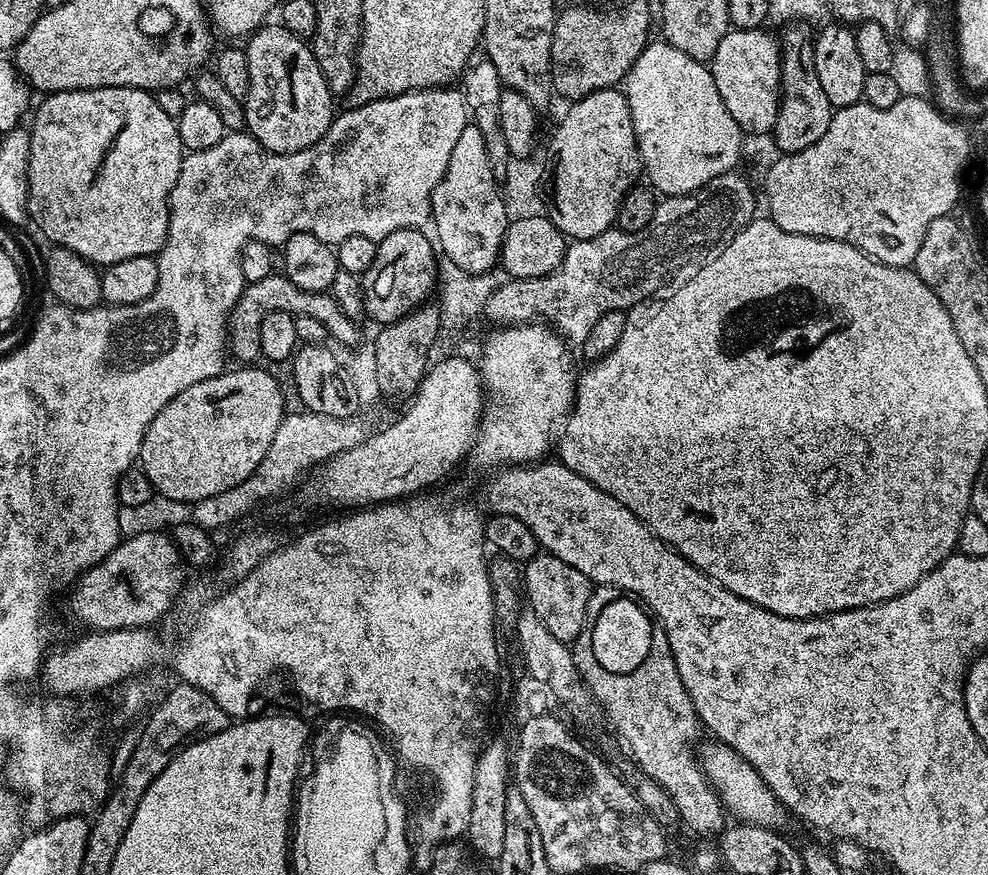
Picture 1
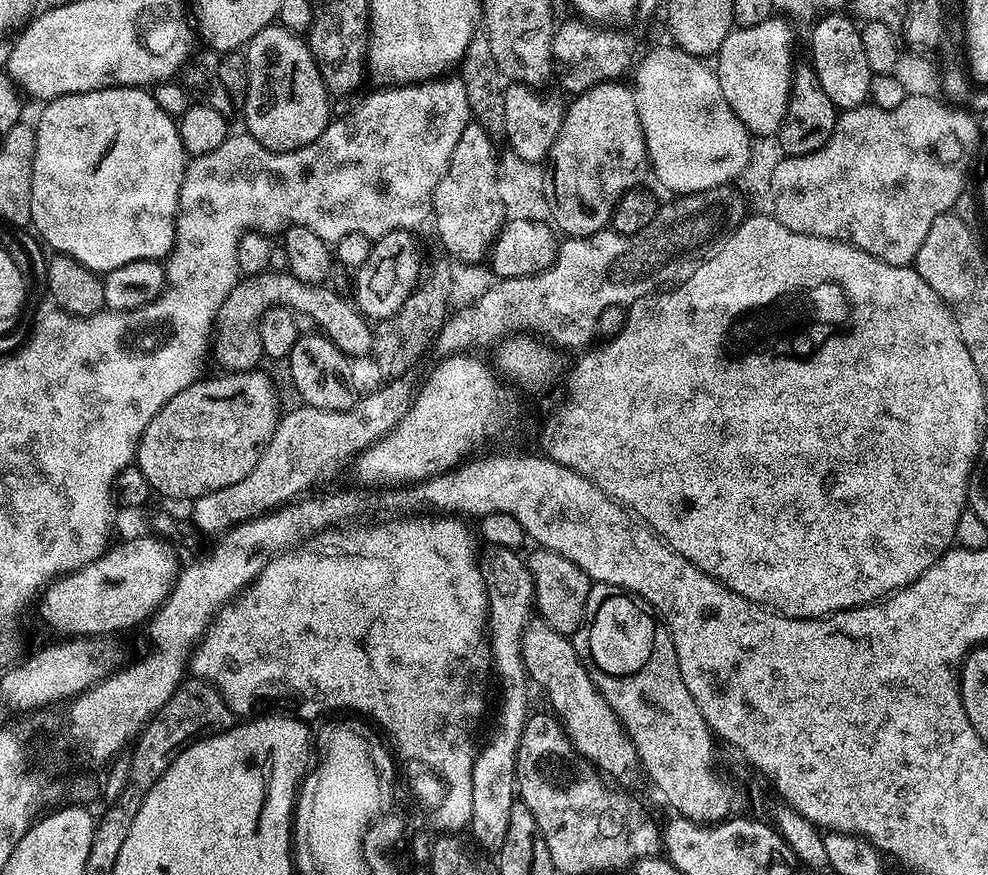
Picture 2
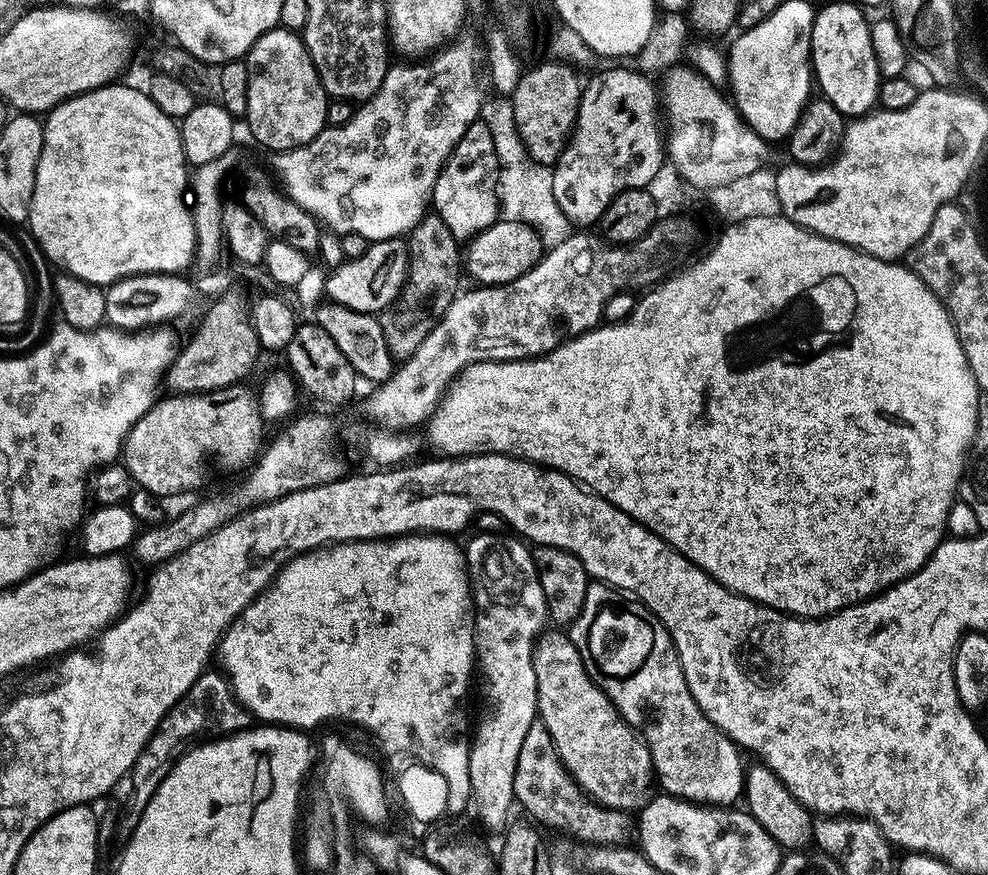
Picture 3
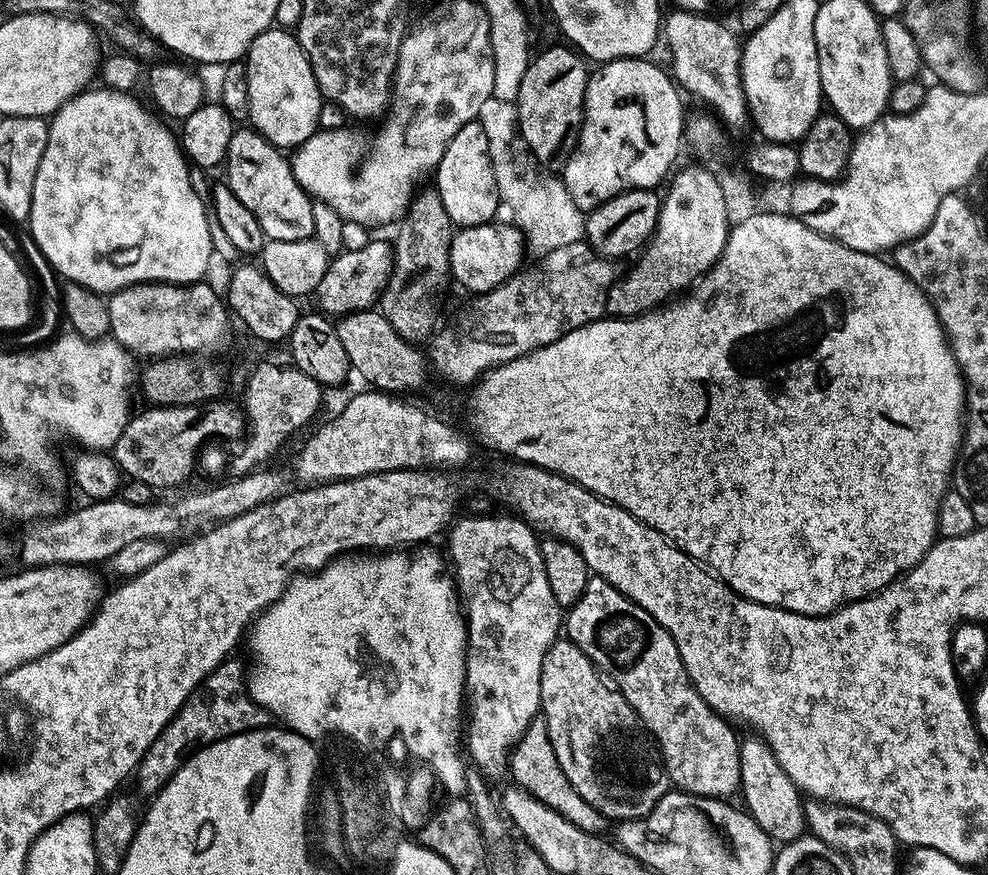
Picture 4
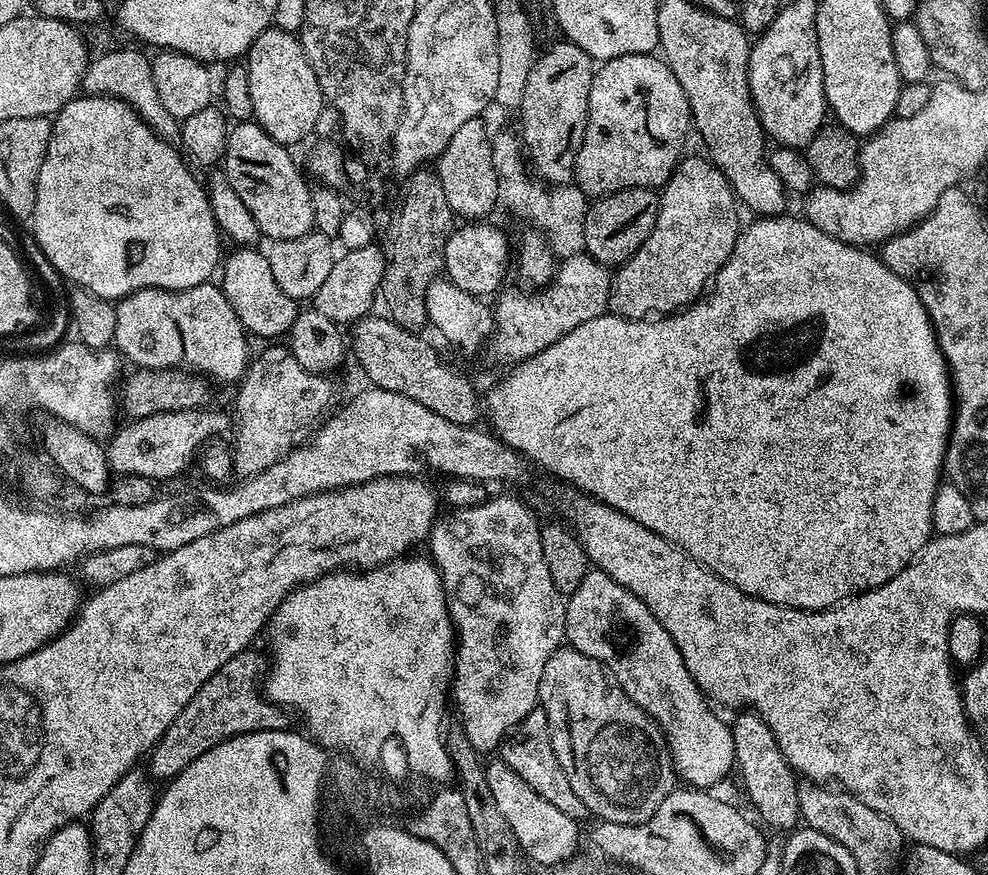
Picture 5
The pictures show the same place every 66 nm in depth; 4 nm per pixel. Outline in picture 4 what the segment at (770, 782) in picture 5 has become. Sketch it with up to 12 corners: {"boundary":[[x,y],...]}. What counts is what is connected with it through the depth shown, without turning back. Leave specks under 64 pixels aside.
{"boundary":[[758,738],[740,745],[743,807],[773,842],[805,835],[802,793]]}

